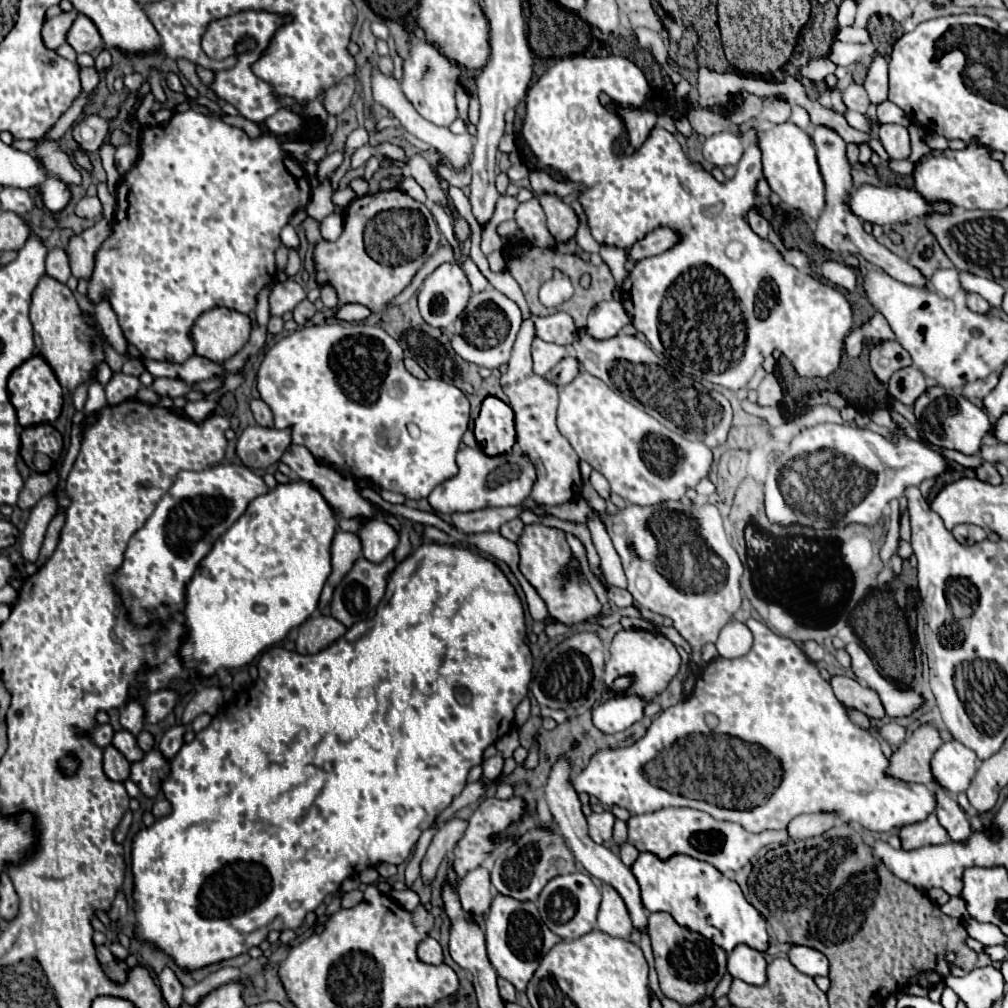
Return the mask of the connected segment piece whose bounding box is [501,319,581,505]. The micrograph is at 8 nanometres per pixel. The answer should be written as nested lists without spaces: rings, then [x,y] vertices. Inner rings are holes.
[[[523,319],[521,329],[517,333],[509,369],[505,375],[501,375],[501,387],[503,393],[509,397],[509,407],[515,413],[515,431],[517,431],[517,443],[535,461],[537,469],[537,483],[531,493],[535,503],[547,503],[547,505],[563,505],[575,497],[575,493],[581,489],[581,473],[579,473],[579,457],[575,449],[569,445],[569,441],[559,433],[555,425],[555,411],[557,411],[557,387],[551,385],[545,377],[539,377],[531,369],[531,343],[537,337],[533,319]]]

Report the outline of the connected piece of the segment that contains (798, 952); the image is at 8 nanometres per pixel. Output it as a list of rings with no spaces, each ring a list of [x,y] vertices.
[[[791,945],[787,957],[801,973],[805,973],[809,977],[815,977],[815,975],[827,977],[827,973],[829,973],[829,961],[817,949],[811,949],[805,945]]]

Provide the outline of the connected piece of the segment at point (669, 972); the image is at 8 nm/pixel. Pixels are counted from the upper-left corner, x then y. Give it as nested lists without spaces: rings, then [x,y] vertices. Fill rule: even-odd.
[[[669,913],[649,915],[649,937],[661,991],[679,1005],[693,1005],[709,997],[721,977],[727,973],[727,953],[707,937],[679,925]]]

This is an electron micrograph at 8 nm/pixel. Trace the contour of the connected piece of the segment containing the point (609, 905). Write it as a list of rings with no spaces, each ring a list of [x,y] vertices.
[[[603,885],[601,891],[603,891],[603,903],[599,909],[597,927],[611,937],[627,939],[633,931],[633,925],[631,925],[631,917],[625,907],[625,901],[611,885]]]

